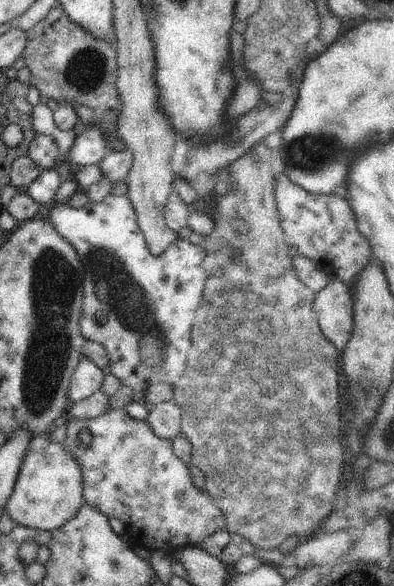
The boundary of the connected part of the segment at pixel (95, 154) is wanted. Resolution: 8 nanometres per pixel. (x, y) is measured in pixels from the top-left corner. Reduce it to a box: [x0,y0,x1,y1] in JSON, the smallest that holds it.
[67,126,112,166]

